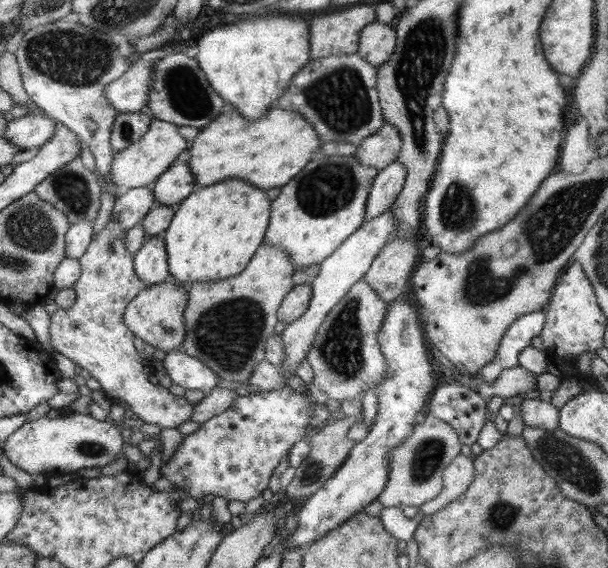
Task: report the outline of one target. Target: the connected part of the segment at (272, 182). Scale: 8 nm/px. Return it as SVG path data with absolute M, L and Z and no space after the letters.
M273 105L260 119L247 121L233 106L200 129L190 146L187 162L198 187L236 178L268 190L281 188L298 175L310 160L321 154L321 145L314 128L297 111Z

